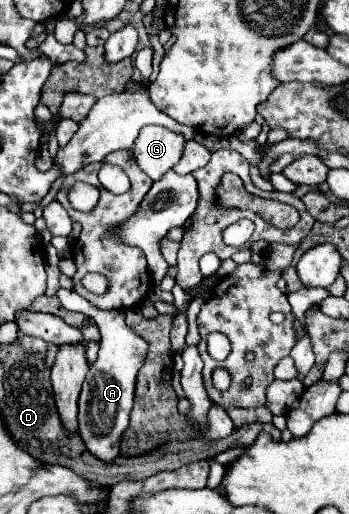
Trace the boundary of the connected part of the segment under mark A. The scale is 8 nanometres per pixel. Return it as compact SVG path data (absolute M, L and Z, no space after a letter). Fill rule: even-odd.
M59 289L57 297L61 305L69 311L79 311L85 317L93 319L101 331L101 347L99 357L91 365L83 391L79 397L79 435L83 439L85 449L95 455L97 459L111 463L119 455L119 441L125 429L129 427L129 413L133 407L133 391L135 391L135 377L141 369L147 353L147 343L137 337L127 324L123 310L97 309L95 305L89 305L81 295L69 289Z

